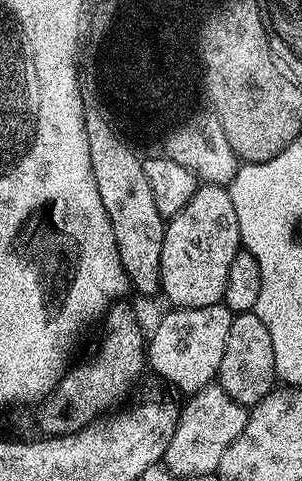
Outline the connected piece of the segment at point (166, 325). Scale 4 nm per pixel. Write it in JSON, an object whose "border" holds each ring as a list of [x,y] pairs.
{"border":[[[224,302],[219,304],[212,304],[211,306],[203,306],[202,308],[173,308],[169,313],[162,318],[157,324],[157,329],[151,332],[147,340],[147,364],[157,376],[162,376],[167,383],[173,388],[178,388],[184,394],[192,394],[198,392],[203,386],[214,383],[217,378],[217,371],[219,370],[219,362],[223,362],[223,346],[227,346],[227,330],[231,330],[231,322],[233,321],[234,313],[230,312],[229,308]]]}

